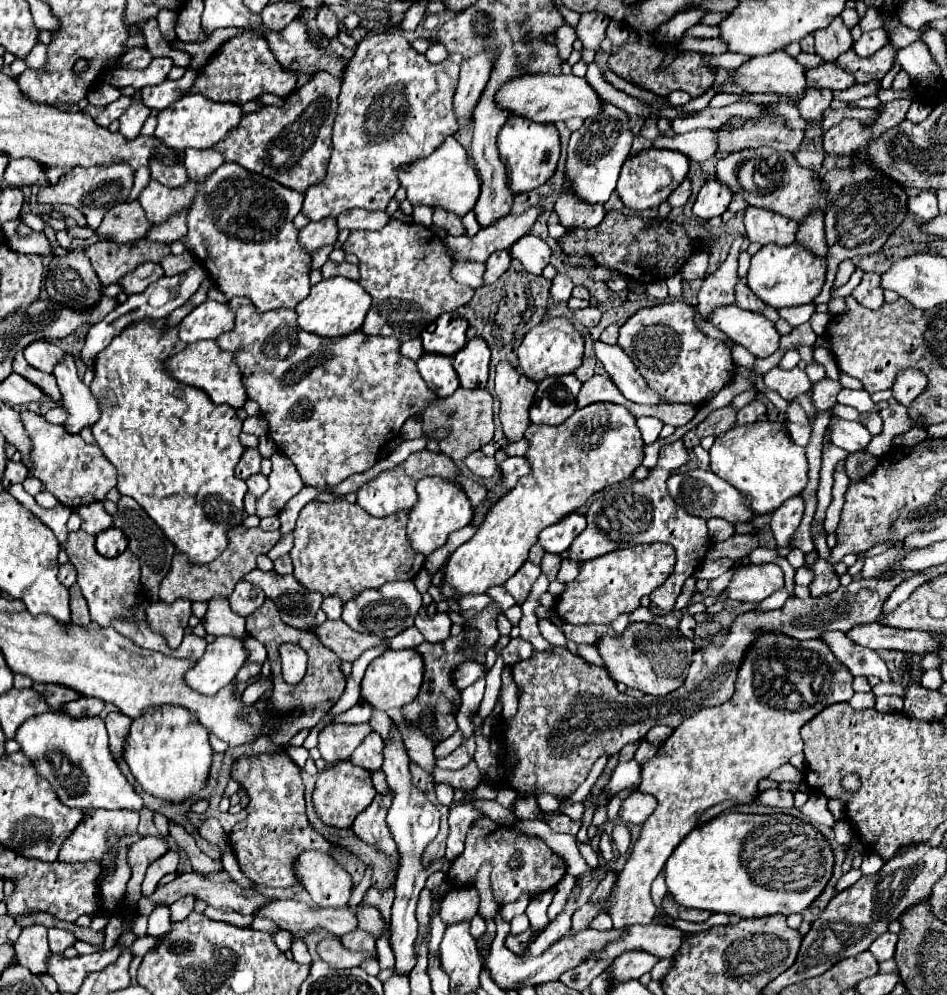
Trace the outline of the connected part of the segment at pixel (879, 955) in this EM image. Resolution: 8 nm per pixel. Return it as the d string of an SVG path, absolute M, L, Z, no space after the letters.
M885 932L885 934L881 934L881 936L871 944L869 952L875 956L877 962L883 962L883 960L893 958L893 954L895 954L895 944L897 944L897 934Z

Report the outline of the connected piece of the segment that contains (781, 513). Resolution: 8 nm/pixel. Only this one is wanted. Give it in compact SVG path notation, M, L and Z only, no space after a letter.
M795 496L795 498L787 500L785 504L779 506L779 510L773 512L771 528L773 528L773 534L777 538L779 548L789 546L789 538L797 530L799 522L801 522L801 516L803 516L803 498L801 496Z

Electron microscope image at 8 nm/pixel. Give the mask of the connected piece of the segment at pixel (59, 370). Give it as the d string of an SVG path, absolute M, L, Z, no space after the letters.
M67 354L65 360L55 366L55 378L63 394L61 406L67 410L67 420L63 422L65 430L79 434L83 428L91 428L99 420L99 404L89 386L79 380L73 356Z

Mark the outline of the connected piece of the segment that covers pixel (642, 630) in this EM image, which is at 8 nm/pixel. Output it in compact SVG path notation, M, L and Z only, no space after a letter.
M639 622L627 626L623 636L619 638L609 638L609 636L603 638L597 650L605 660L605 668L615 682L623 682L627 688L637 688L645 694L665 696L677 690L679 686L683 686L695 646L691 640L679 634L679 628L663 630L659 624Z

